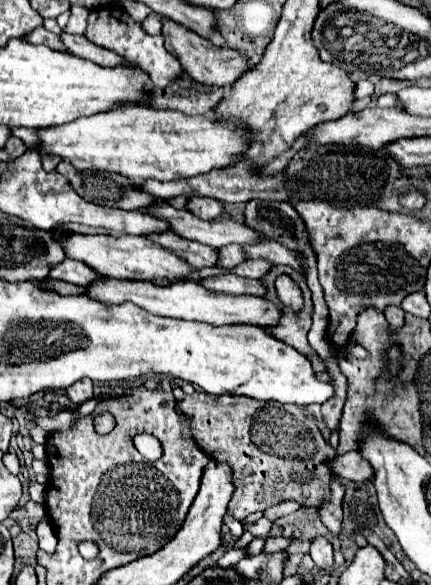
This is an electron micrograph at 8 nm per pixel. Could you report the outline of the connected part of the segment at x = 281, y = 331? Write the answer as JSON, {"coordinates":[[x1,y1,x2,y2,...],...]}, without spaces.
{"coordinates":[[305,289,305,307,299,315,295,315,293,311,287,309,287,315,283,315,283,321,279,321,279,325,275,325,275,329,265,329,267,333,271,333,273,337,277,337,279,341,295,347,299,353,303,353,315,371,325,371,323,361,317,357,317,353,313,351,313,347,307,341,307,331,311,329,311,313,313,313,313,303,311,303,311,293,309,289]]}

